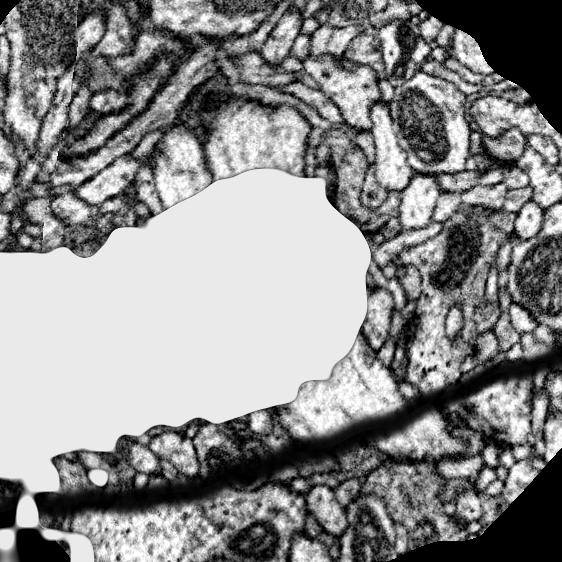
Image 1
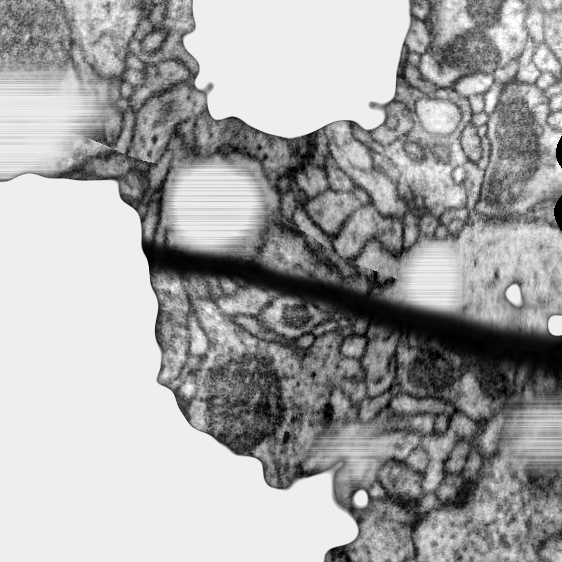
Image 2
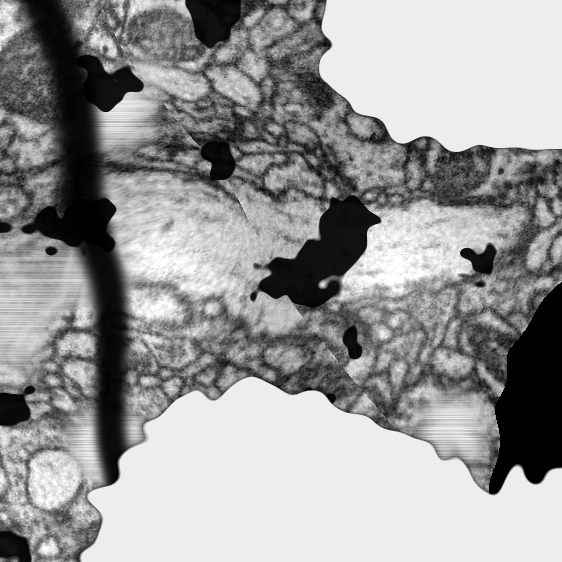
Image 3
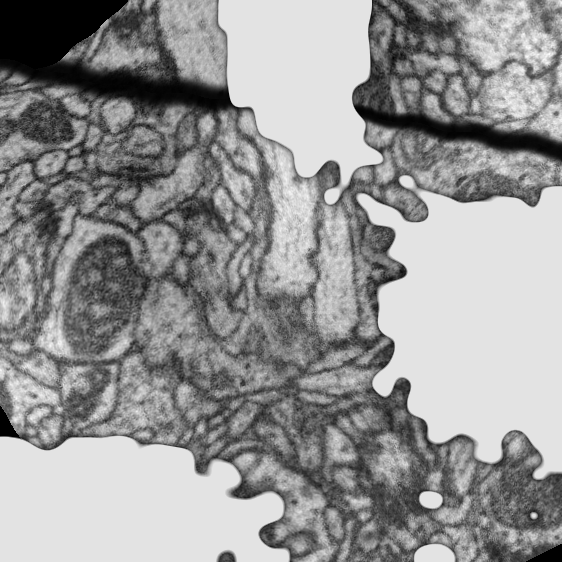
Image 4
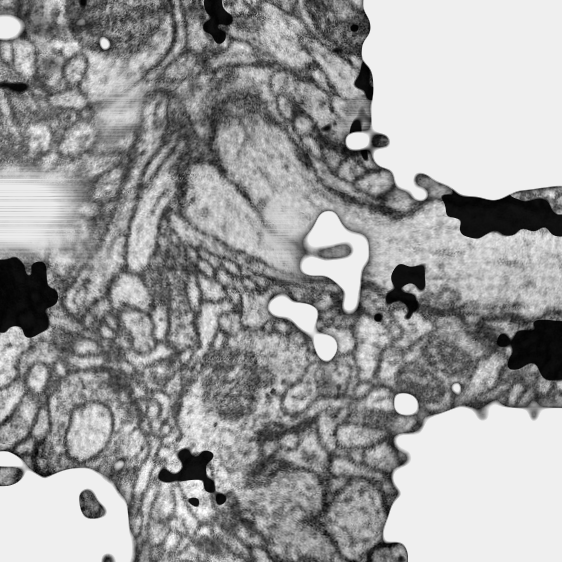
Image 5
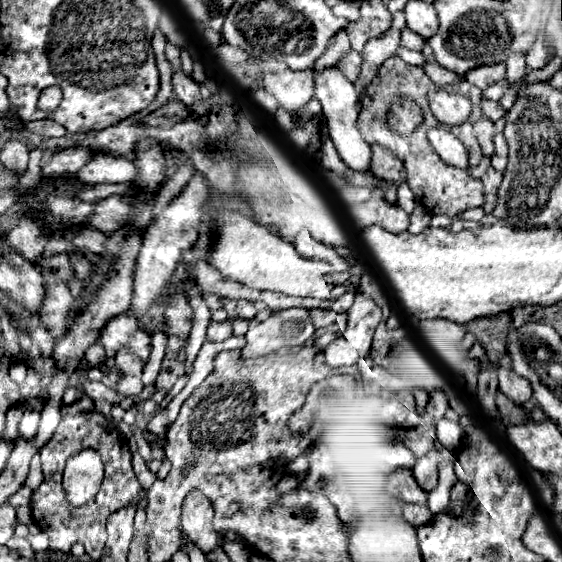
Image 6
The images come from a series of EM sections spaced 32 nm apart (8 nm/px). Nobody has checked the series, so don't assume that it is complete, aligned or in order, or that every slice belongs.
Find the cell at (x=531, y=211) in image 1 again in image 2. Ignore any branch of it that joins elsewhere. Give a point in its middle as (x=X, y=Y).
(x=415, y=34)

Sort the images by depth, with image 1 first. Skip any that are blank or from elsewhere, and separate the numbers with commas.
1, 3, 5, 6, 4, 2

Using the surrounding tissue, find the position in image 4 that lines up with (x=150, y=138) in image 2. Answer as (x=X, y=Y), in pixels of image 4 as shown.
(x=247, y=372)

